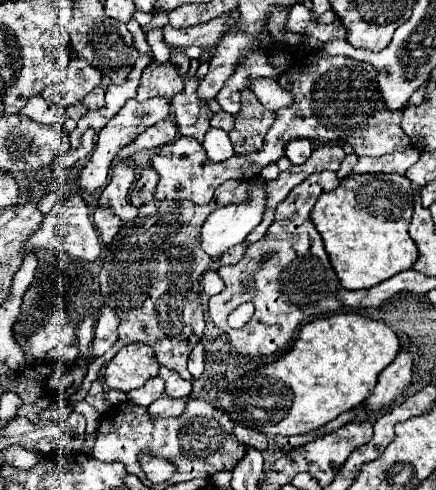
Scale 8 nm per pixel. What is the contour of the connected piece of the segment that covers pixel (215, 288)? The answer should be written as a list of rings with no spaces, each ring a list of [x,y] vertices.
[[[214,269],[204,271],[200,285],[202,285],[202,291],[204,291],[206,295],[216,295],[216,293],[220,293],[220,291],[224,289],[224,283],[220,281],[220,277],[218,277],[218,273],[216,273]]]

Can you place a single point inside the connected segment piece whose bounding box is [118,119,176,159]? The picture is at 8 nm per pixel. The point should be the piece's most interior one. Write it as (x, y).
(163, 132)

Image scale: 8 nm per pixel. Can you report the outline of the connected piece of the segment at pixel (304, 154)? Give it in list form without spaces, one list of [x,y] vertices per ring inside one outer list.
[[[294,139],[290,145],[286,145],[286,157],[294,165],[308,161],[310,155],[312,155],[312,143],[308,139]]]

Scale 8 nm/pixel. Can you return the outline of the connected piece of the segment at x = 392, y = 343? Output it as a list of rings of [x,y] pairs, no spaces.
[[[354,313],[314,319],[300,329],[292,349],[278,361],[246,371],[240,383],[216,393],[218,407],[244,427],[264,435],[302,435],[314,431],[340,413],[354,409],[376,385],[376,377],[400,353],[396,333],[382,321]]]

